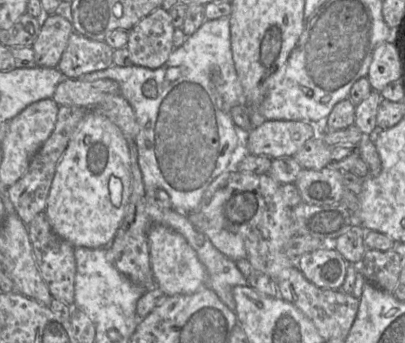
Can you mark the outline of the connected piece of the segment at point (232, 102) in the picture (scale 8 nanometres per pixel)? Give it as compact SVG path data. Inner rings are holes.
M229 17L206 20L180 47L170 53L167 61L159 68L150 69L133 64L126 67L112 65L78 77L90 82L104 78L113 79L119 84L121 95L136 115L139 132L135 143L150 223L167 226L187 240L206 270L204 287L213 290L235 312L233 288L247 285L247 278L235 261L218 251L186 218L191 212L200 211L207 187L228 170L234 150L243 147L242 133L233 123L230 113L233 106L247 105L247 100L233 61ZM157 189L167 192L173 210L160 208L154 203Z

